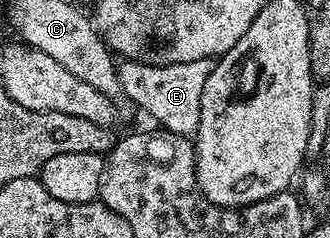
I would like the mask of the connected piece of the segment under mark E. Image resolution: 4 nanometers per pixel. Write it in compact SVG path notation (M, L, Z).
M126 58L117 65L118 76L123 84L129 103L139 104L154 120L159 120L161 127L171 136L193 137L198 130L200 122L200 110L202 109L202 95L210 83L210 71L214 69L214 60L197 60L196 62L180 62L168 64L165 62L153 62L145 64L142 58Z

